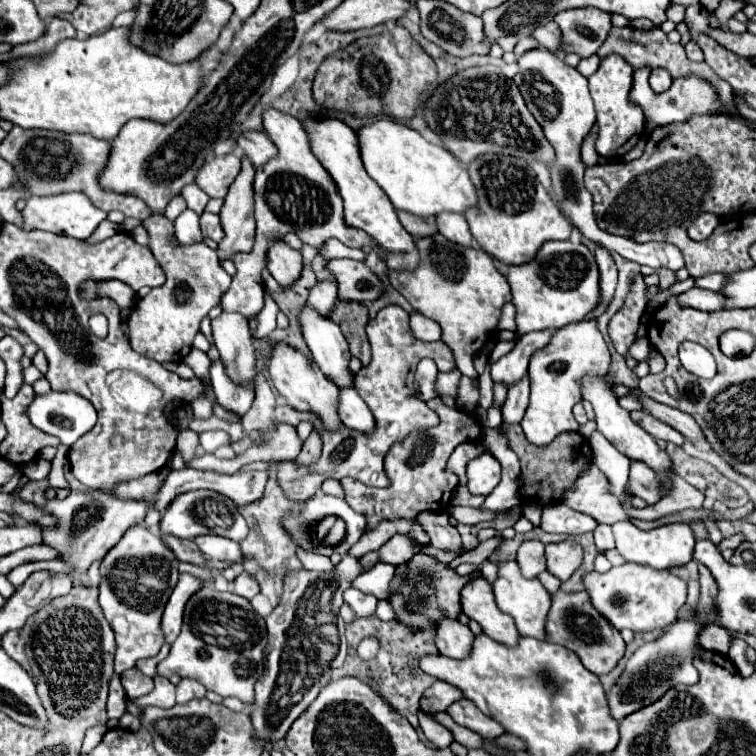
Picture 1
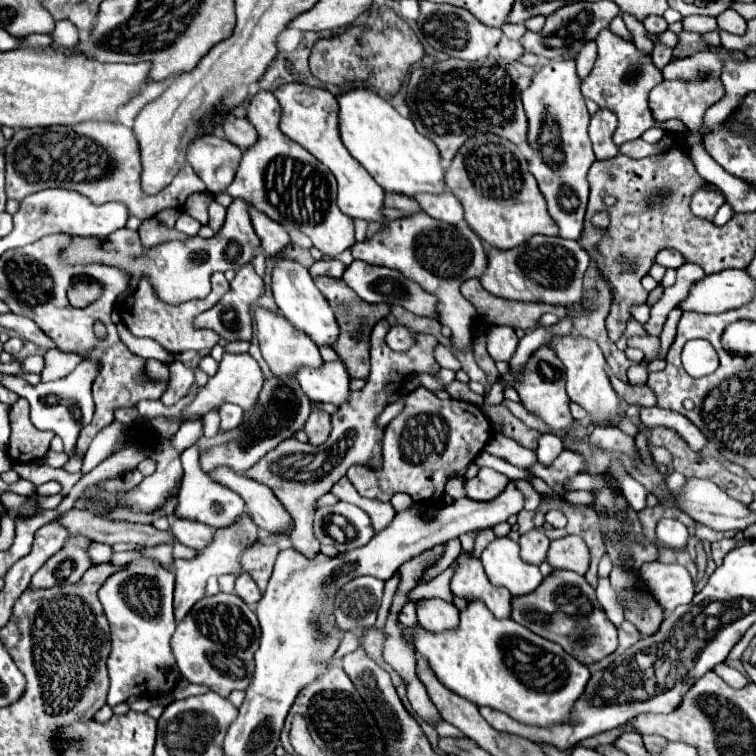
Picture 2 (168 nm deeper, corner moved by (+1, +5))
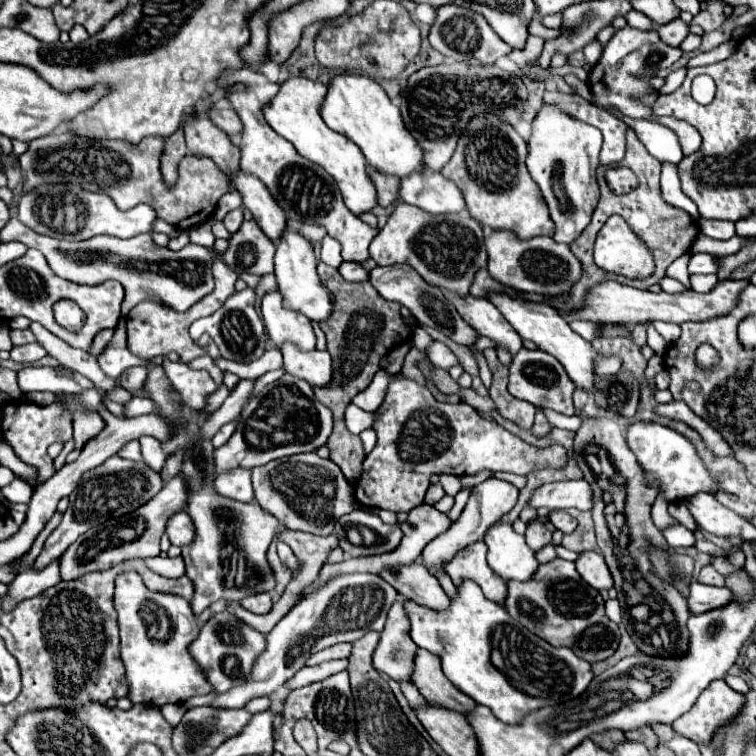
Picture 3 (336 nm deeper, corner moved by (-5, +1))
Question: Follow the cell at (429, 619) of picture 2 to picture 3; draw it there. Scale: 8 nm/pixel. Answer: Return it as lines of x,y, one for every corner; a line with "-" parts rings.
419,563
399,569
399,573
381,573
381,577
389,581
407,599
417,601
425,609
431,609
431,611
449,609
451,599
445,595
439,581
429,571
425,571
423,565

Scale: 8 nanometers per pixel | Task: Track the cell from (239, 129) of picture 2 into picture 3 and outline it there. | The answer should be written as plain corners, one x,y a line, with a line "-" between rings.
215,107
207,115
221,131
225,131
229,135
241,135
243,123
241,123
241,119
237,117
237,113
231,107

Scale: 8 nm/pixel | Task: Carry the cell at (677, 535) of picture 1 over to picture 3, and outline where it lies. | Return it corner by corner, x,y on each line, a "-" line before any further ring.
675,523
663,529
663,537
669,543
669,547
691,547
695,543
693,531
689,531
687,527

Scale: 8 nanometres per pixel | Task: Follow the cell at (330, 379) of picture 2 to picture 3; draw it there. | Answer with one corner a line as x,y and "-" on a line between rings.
283,345
281,347
285,365
283,369
307,381
311,387
327,387
333,381
333,363
331,355
327,351
313,351
313,353
301,353
295,345

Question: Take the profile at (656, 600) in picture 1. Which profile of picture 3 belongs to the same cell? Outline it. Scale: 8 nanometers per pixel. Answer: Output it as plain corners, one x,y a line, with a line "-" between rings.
693,581
689,585
689,595
687,595
687,605
691,613
705,613
709,609
721,607
733,599
733,593
727,587
711,587

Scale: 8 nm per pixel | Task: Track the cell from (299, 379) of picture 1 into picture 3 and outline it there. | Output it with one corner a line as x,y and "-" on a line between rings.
277,291
267,293
261,303
261,315
269,339
281,349
283,343
295,343
301,351
315,349
315,333
311,321
299,313
287,313
281,305
281,295

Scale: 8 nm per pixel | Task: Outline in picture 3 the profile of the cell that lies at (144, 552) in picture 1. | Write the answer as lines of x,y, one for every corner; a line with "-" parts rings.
129,571
117,577
113,605
119,615
121,659
129,685
127,699
131,699
131,703
151,703
161,707
211,691
205,675
187,653
189,643
199,633
189,601
179,595
151,591
137,573

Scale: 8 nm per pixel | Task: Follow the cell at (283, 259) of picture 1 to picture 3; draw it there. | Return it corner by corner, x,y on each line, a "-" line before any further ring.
243,171
233,175
233,185
241,191
243,203
253,213
253,219
261,227
261,231
273,243
277,243
285,231
287,217
285,213
281,213
281,207
275,205
267,187
257,177
245,175

